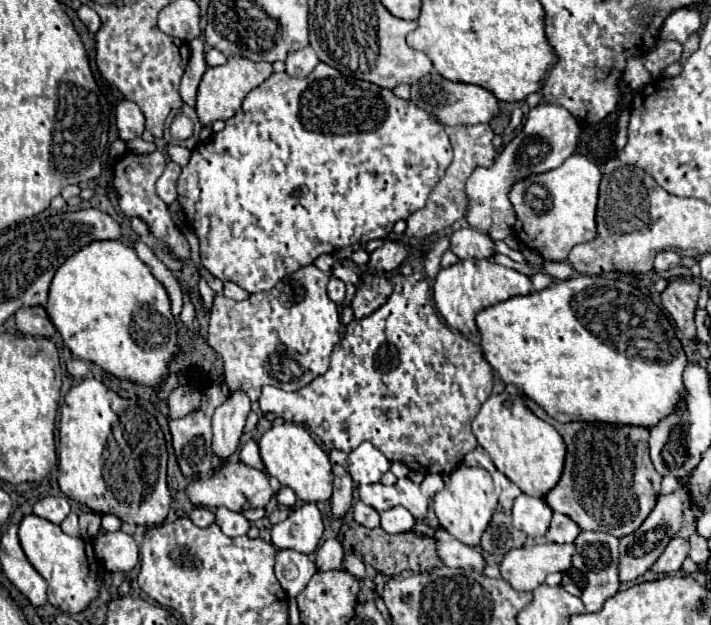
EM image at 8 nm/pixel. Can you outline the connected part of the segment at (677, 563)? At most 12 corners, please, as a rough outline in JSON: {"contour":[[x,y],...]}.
{"contour":[[673,538],[651,566],[655,574],[679,572],[689,542]]}

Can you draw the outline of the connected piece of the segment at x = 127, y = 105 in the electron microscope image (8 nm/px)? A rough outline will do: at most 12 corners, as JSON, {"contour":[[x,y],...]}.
{"contour":[[135,102],[117,106],[117,128],[123,140],[141,138],[145,116]]}

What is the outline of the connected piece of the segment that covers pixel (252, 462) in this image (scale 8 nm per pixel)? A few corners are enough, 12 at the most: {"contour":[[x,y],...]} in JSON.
{"contour":[[245,440],[239,448],[239,460],[263,470],[257,442]]}

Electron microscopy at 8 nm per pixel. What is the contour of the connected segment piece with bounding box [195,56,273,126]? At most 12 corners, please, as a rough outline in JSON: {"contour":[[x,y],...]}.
{"contour":[[231,56],[207,68],[195,112],[201,124],[233,118],[273,72]]}

